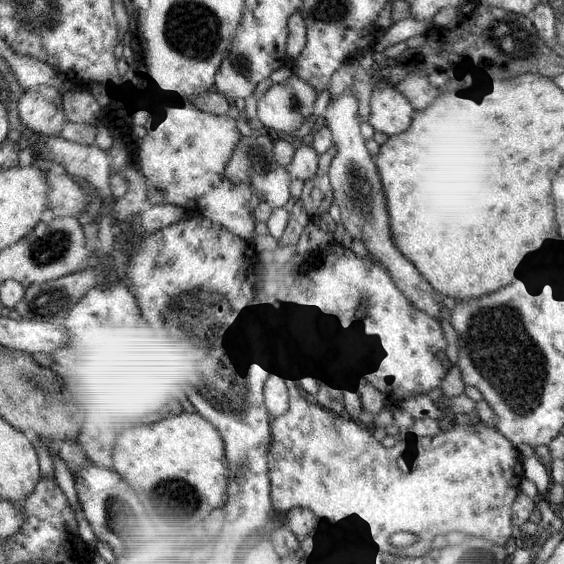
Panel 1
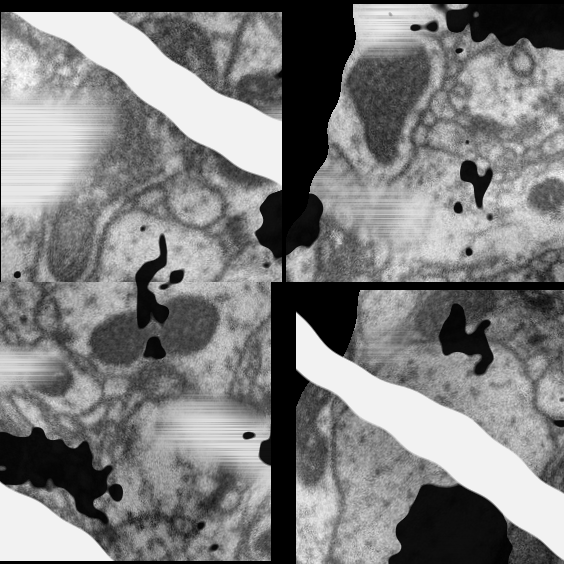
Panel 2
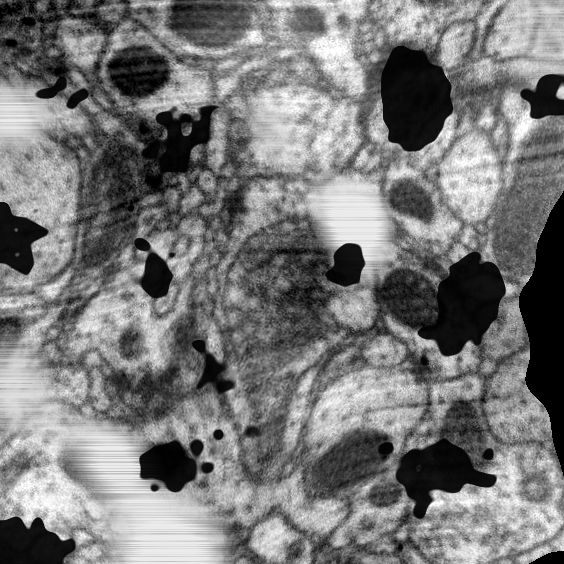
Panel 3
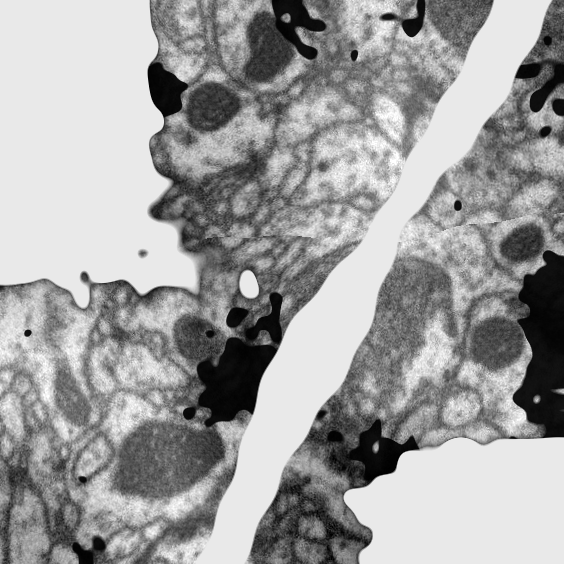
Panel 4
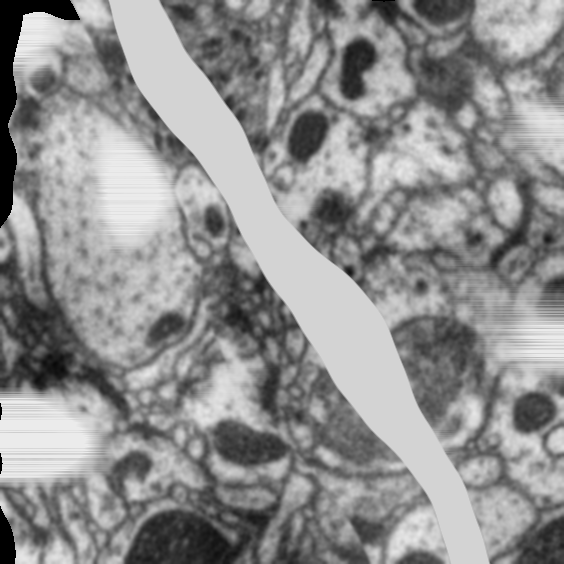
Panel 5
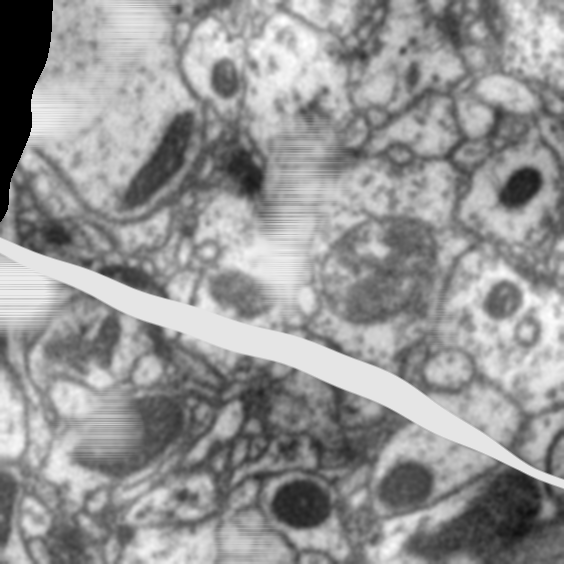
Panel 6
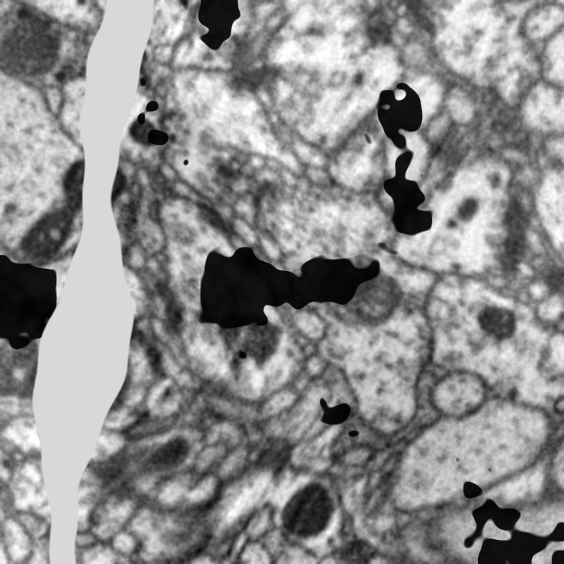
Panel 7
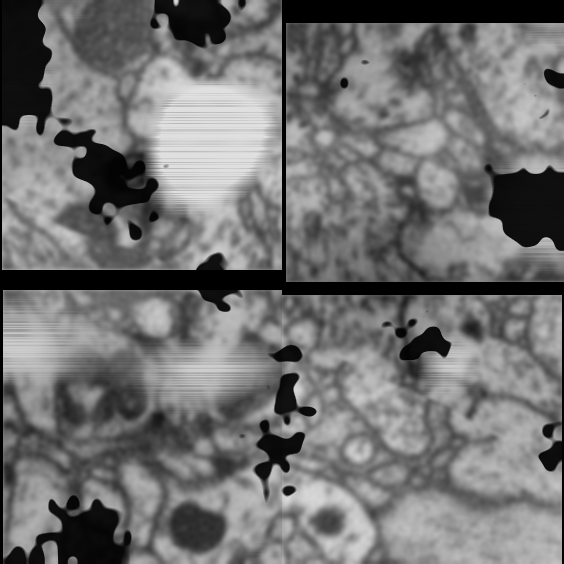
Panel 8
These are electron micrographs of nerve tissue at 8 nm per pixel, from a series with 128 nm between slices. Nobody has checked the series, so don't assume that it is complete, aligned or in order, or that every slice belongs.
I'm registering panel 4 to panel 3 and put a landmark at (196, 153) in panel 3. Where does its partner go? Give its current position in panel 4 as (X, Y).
(242, 193)

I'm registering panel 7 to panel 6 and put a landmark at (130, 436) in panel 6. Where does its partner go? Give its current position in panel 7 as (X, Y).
(141, 471)

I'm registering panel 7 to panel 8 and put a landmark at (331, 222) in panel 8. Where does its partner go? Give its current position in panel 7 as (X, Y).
(317, 241)

